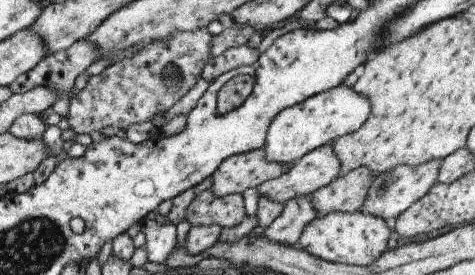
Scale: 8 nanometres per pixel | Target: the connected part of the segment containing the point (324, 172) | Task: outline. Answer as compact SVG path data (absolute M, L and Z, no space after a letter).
M332 143L324 144L302 156L279 178L256 187L259 196L285 204L298 196L312 195L340 175L340 160L334 156Z

